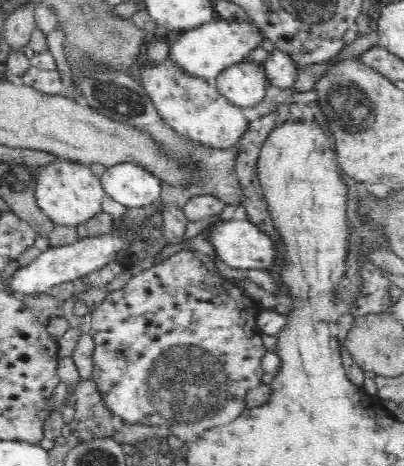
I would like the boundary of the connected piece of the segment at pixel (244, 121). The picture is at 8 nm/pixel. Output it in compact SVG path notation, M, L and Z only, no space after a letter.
M169 58L158 64L145 61L141 69L144 91L156 111L180 136L212 148L232 148L250 128L247 112L219 93L214 80L190 76Z

